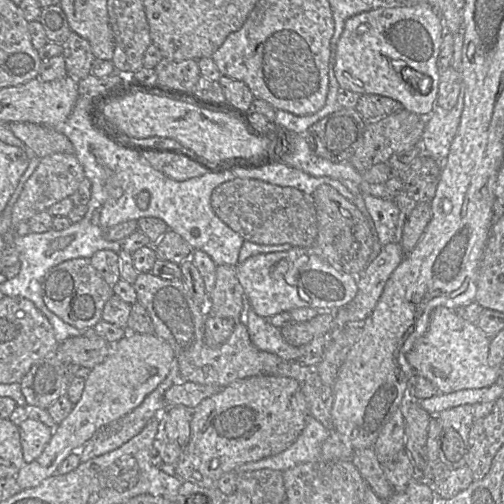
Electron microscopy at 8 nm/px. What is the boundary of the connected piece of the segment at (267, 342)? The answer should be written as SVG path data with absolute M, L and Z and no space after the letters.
M251 308L246 310L244 321L251 342L257 349L274 353L284 361L298 361L300 357L299 347L287 343L280 328L273 326L267 319L257 315Z

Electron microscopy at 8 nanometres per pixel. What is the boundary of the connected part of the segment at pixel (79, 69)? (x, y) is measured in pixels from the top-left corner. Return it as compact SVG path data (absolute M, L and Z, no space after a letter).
M71 31L62 44L62 55L65 59L67 75L77 81L91 74L95 56L87 40Z

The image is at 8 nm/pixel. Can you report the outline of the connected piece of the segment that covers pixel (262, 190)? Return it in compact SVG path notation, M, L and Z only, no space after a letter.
M235 178L214 188L211 206L225 224L244 240L253 243L311 248L317 238L313 196L294 187L280 187L258 179Z

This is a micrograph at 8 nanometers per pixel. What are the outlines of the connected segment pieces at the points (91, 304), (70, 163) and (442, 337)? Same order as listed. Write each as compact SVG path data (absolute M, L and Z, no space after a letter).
M75 258L51 268L44 276L41 287L44 303L65 323L82 330L102 320L106 302L114 295L110 286L92 266L89 258Z
M55 153L41 158L12 208L12 223L28 221L36 214L46 211L55 203L70 197L84 178L84 169L74 153Z
M438 306L430 316L426 333L407 355L414 372L431 381L440 393L489 387L497 382L500 369L488 362L490 339L475 323L461 318L455 310Z

